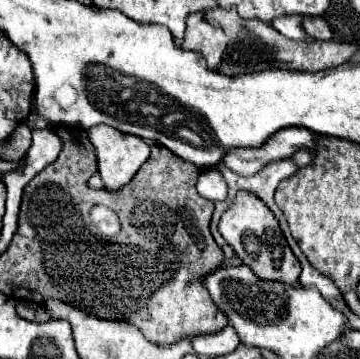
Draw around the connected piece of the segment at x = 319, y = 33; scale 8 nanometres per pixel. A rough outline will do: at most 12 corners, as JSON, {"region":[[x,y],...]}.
{"region":[[307,16],[305,32],[315,40],[331,40],[323,16]]}

